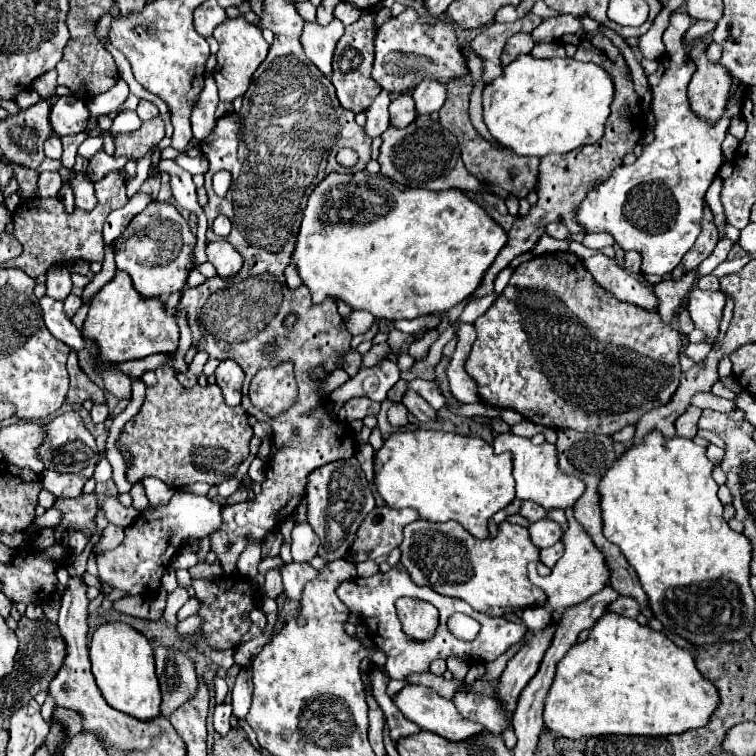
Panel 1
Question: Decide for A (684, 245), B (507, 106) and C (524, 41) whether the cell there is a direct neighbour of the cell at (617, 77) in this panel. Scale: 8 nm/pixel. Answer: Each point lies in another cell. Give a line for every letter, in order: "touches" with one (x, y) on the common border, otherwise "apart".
A: touches (586, 195)
B: touches (607, 116)
C: apart

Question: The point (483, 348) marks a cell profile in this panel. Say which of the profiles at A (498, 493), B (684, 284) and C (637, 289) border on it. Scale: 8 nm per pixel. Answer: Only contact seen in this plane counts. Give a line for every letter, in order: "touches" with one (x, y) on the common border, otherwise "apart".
A: apart
B: touches (662, 321)
C: touches (611, 293)

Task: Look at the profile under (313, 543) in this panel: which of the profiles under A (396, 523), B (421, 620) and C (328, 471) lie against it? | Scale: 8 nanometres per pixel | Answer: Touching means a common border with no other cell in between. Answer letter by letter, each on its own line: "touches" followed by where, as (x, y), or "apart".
A: apart
B: apart
C: touches (317, 536)

